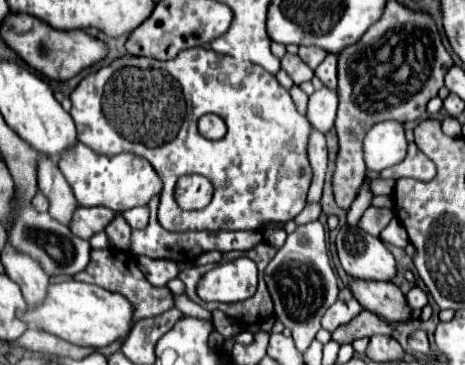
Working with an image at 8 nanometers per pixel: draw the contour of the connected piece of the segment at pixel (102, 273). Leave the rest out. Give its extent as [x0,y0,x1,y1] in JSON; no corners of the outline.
[73,248,173,320]

